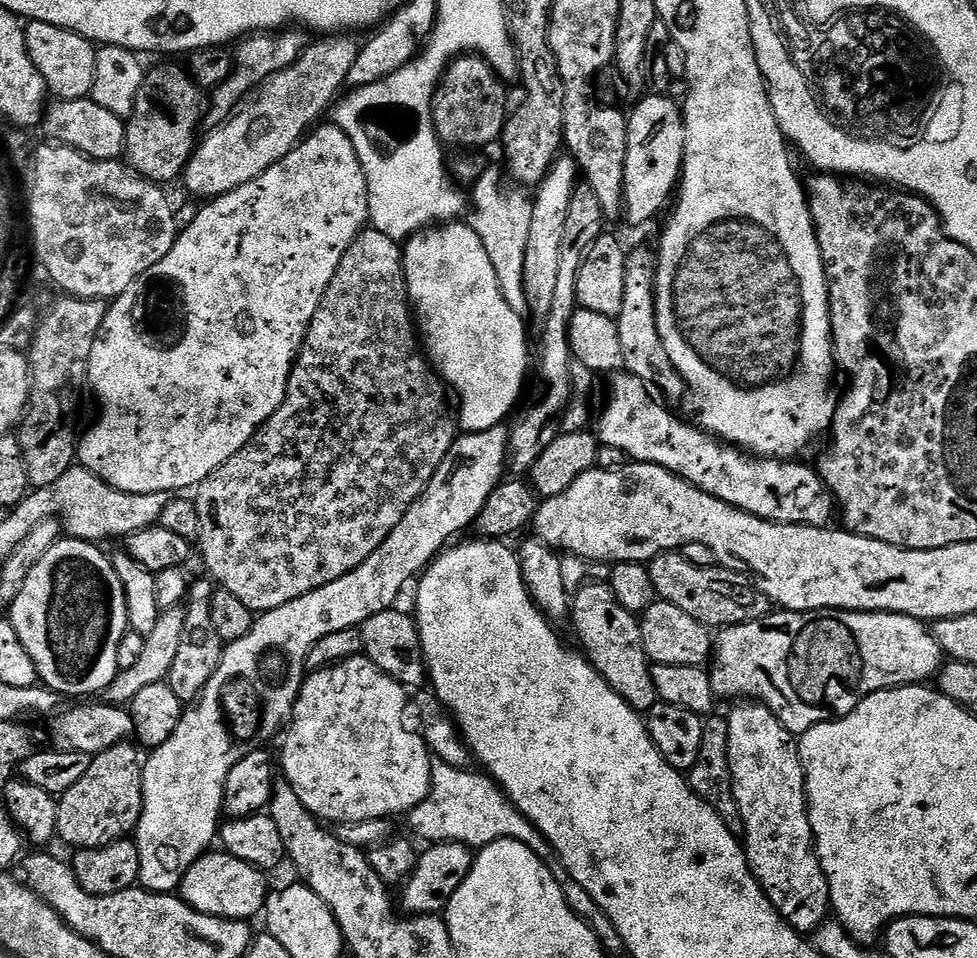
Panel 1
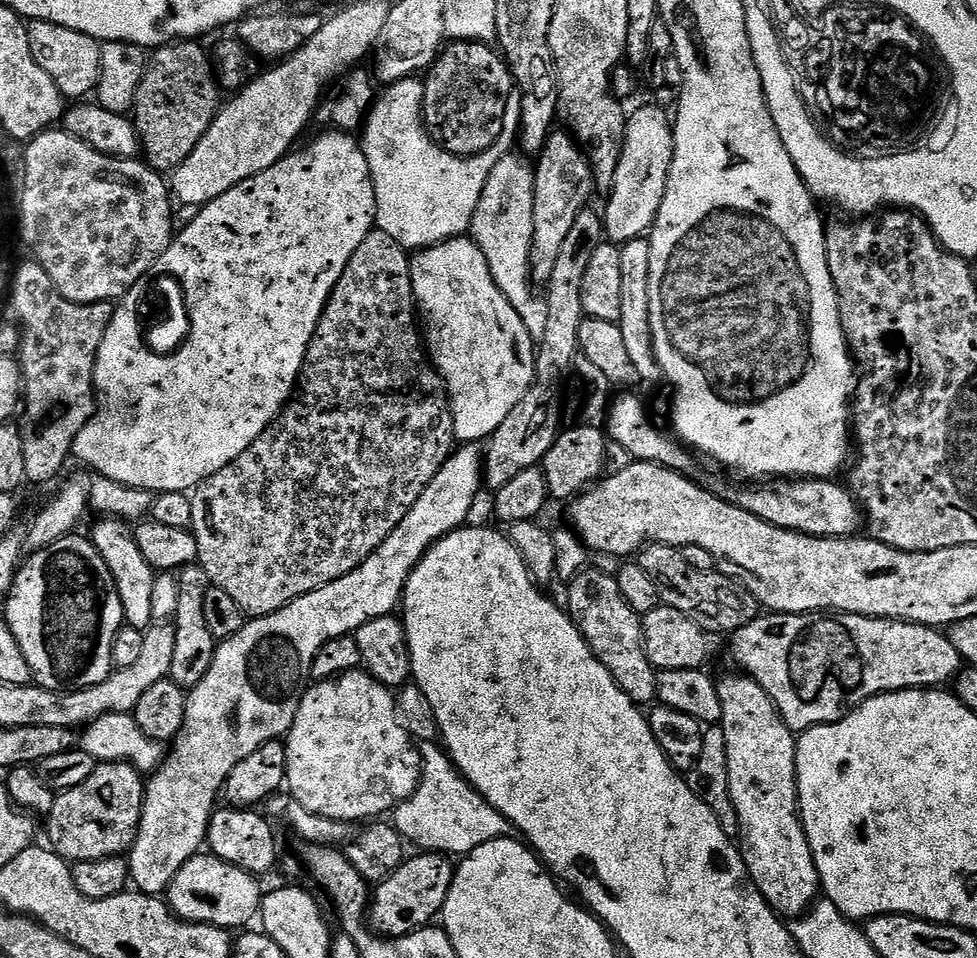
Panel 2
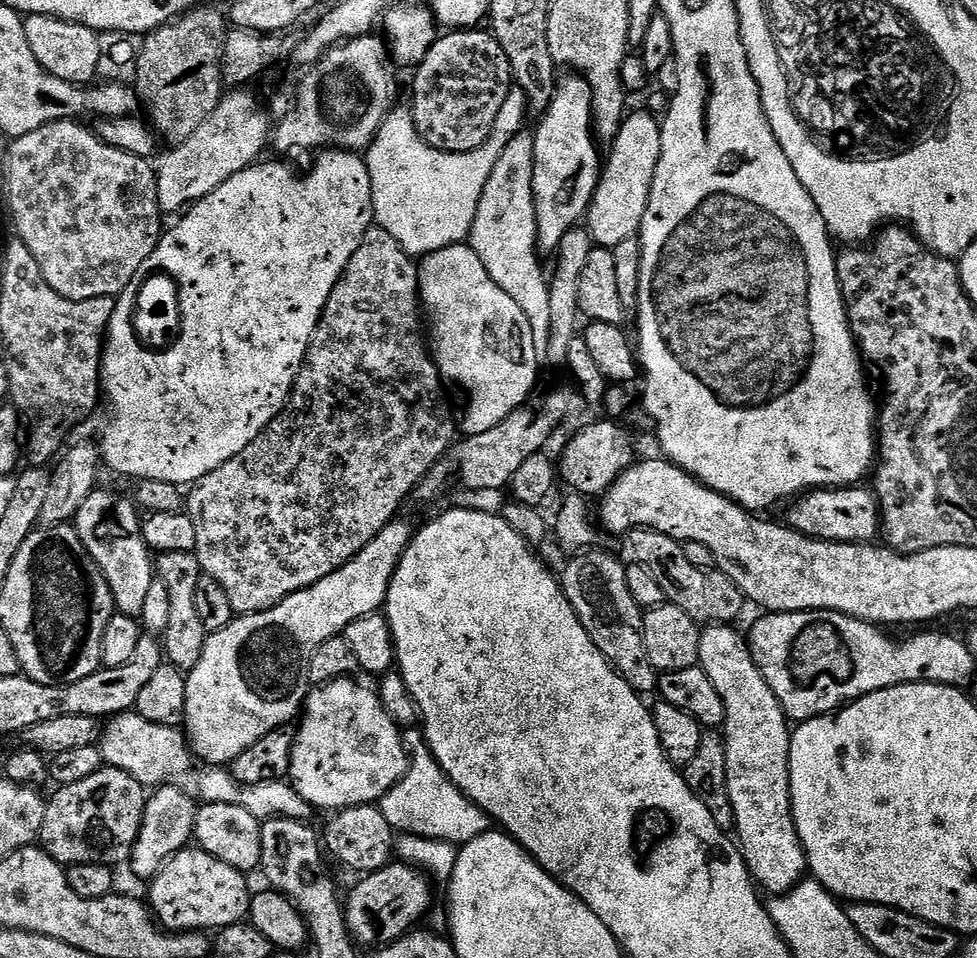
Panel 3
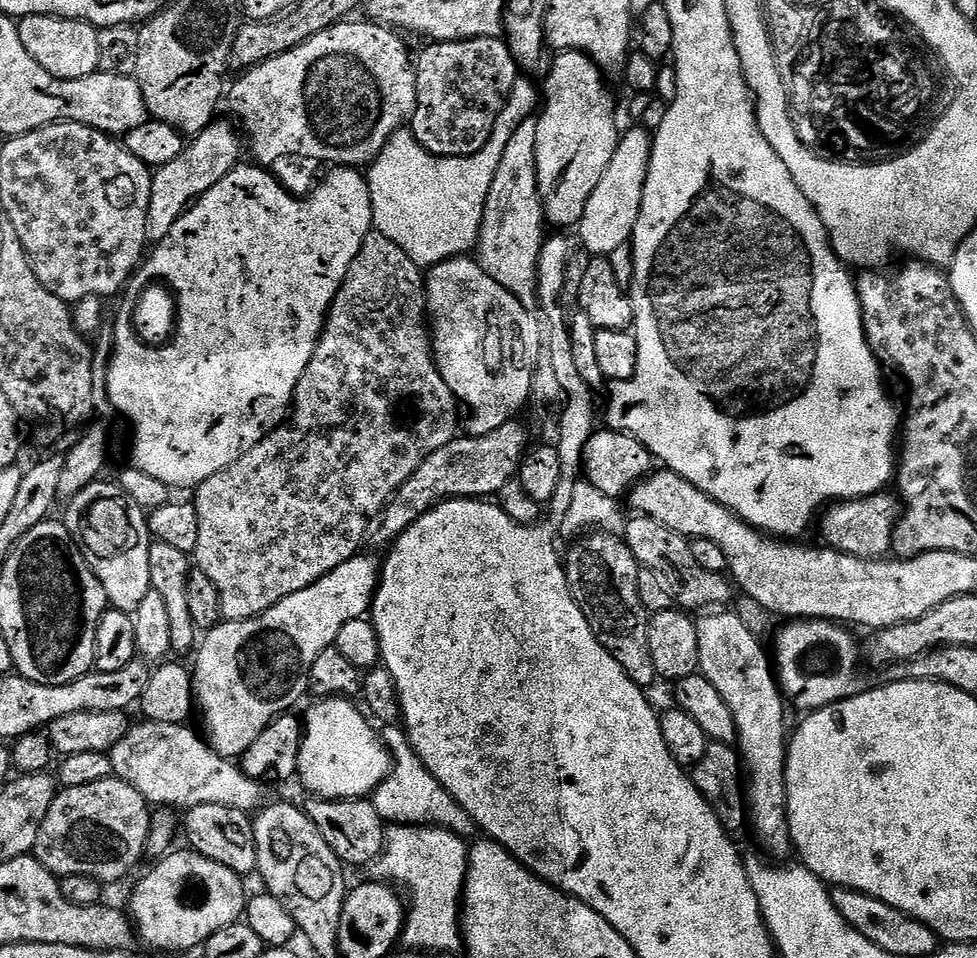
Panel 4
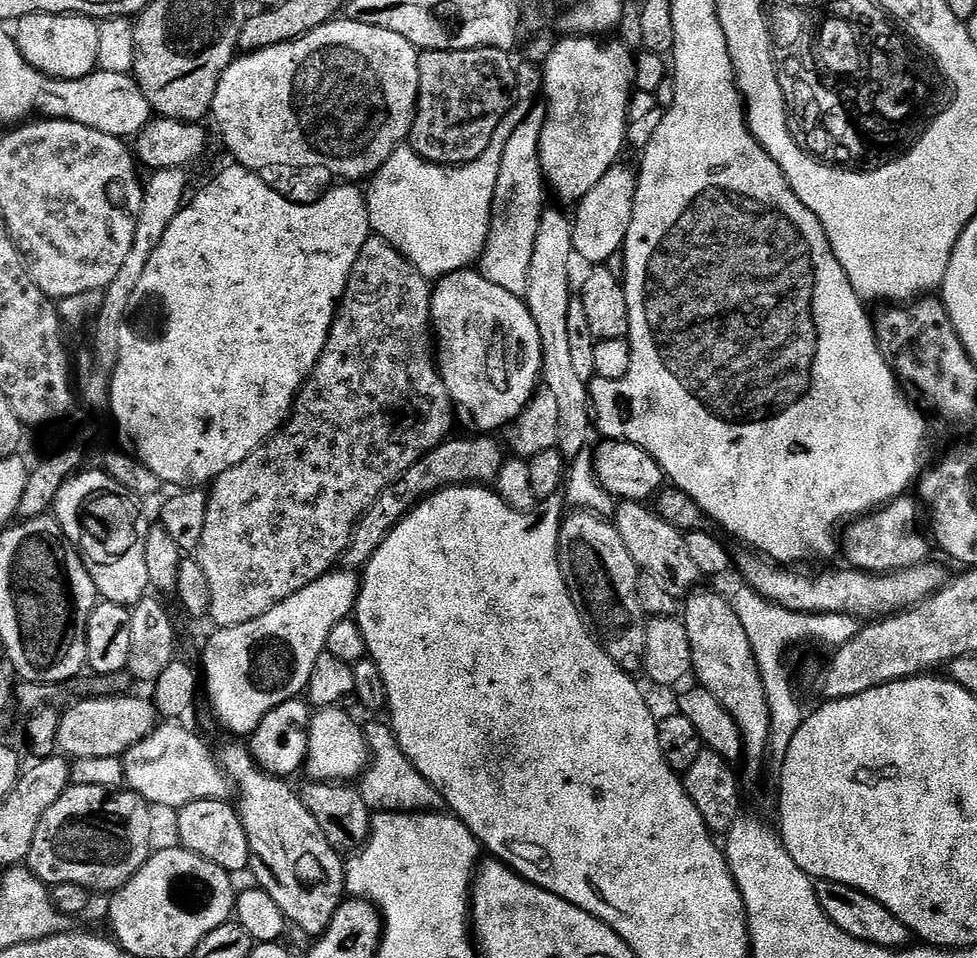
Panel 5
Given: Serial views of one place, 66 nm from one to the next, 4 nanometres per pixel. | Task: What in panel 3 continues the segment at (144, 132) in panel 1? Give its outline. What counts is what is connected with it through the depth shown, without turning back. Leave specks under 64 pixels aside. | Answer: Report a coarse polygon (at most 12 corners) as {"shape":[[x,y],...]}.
{"shape":[[226,16],[143,37],[134,91],[172,146],[218,106]]}

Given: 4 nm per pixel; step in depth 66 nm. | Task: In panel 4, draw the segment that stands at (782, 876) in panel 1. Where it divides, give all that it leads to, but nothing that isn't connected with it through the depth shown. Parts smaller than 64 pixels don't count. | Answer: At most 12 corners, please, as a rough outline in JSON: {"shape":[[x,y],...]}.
{"shape":[[696,620],[699,675],[734,718],[748,816],[789,851],[784,708],[761,637]]}

